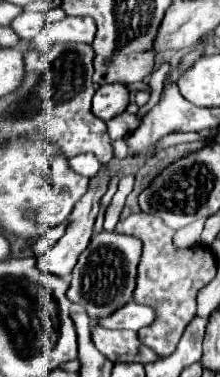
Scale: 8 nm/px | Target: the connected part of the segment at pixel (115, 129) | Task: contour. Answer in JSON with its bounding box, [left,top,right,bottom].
[107,111,139,139]

